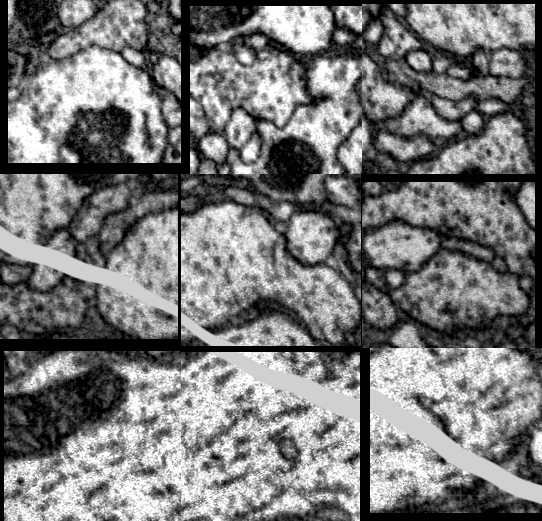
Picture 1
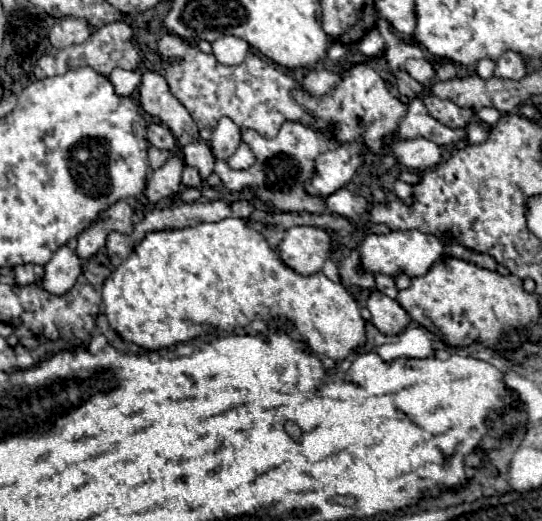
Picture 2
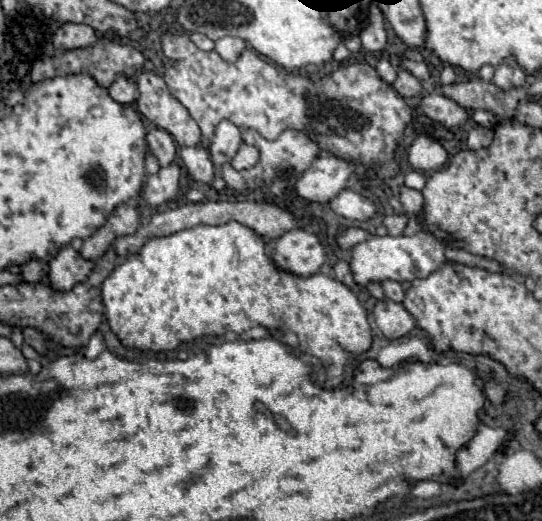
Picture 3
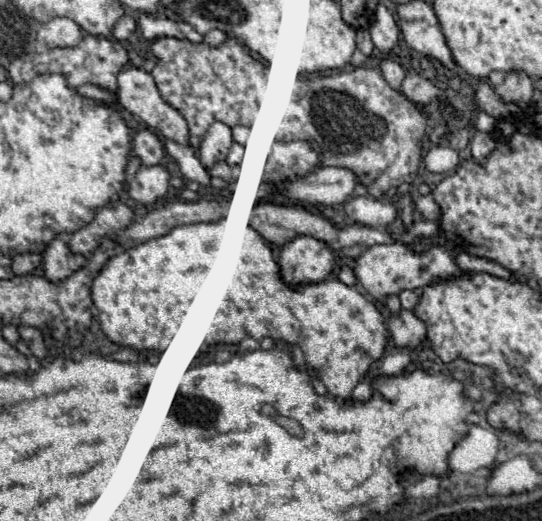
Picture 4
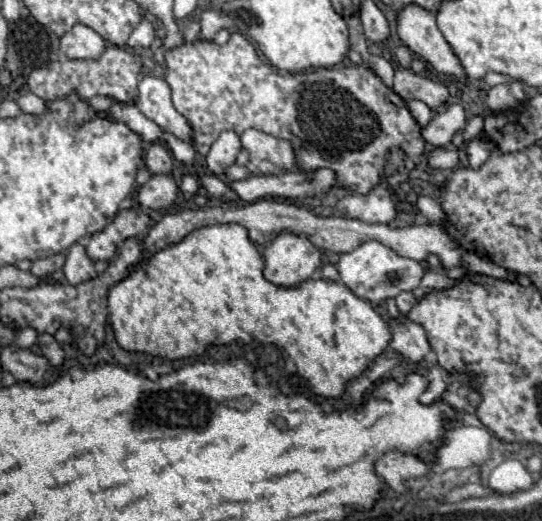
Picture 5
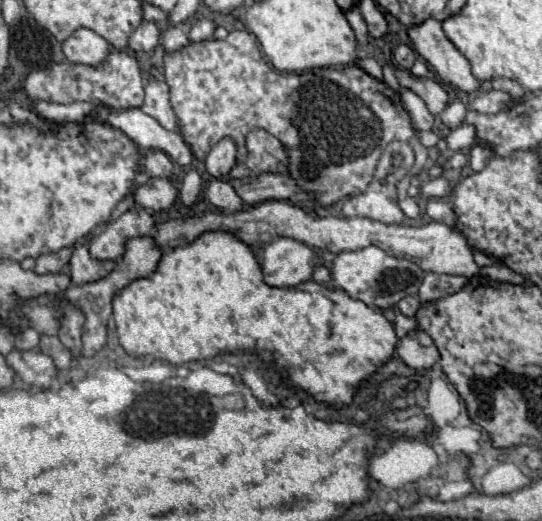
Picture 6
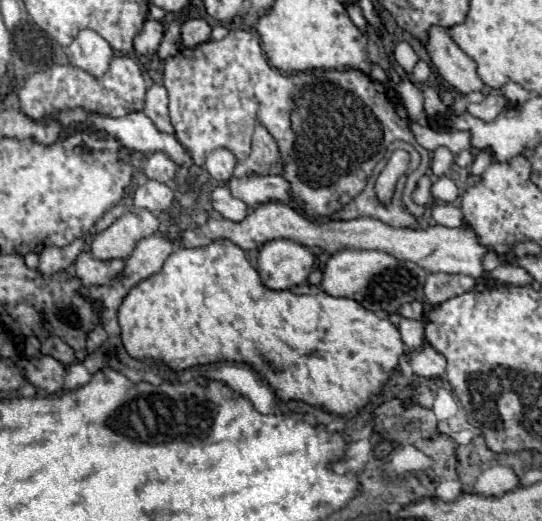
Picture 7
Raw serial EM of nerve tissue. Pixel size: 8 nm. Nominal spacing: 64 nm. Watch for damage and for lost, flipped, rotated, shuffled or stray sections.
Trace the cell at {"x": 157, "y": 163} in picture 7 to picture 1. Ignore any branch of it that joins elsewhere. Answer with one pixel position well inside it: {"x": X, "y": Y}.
{"x": 174, "y": 113}

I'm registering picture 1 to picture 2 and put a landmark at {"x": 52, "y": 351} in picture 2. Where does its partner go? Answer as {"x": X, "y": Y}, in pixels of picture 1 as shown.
{"x": 51, "y": 362}

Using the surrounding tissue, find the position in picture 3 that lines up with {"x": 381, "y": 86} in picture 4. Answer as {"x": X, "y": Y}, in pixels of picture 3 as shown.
{"x": 371, "y": 82}

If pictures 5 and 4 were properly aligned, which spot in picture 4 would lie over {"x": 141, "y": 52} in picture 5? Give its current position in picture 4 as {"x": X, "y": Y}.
{"x": 125, "y": 46}

